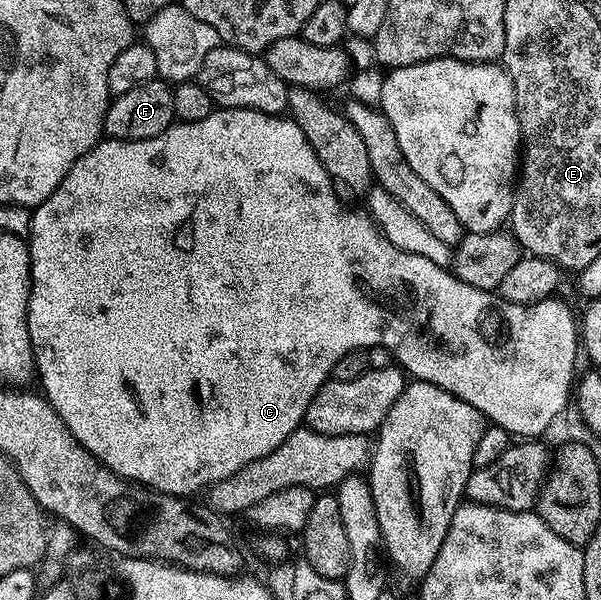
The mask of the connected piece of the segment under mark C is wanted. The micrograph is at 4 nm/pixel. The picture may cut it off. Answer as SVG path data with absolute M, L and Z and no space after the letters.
M218 107L204 119L178 121L152 139L136 139L135 141L103 139L92 147L92 151L80 155L80 159L76 159L76 163L72 163L68 175L64 175L64 179L60 179L60 187L56 187L56 191L52 191L52 195L48 195L48 199L44 199L44 203L40 203L33 210L30 218L30 232L28 234L30 298L28 299L26 318L28 319L28 335L34 352L36 377L39 382L42 380L43 390L41 389L41 392L50 406L58 412L60 419L64 419L68 431L72 431L74 438L101 465L106 465L113 473L126 478L128 481L133 481L147 489L157 489L159 493L171 493L173 497L189 498L194 495L190 493L198 493L201 489L202 492L209 490L210 486L216 484L220 479L228 479L228 475L240 471L240 467L276 451L276 447L280 447L280 443L284 443L284 439L288 439L288 435L296 432L305 422L308 403L312 403L319 387L324 382L331 380L336 363L340 363L343 355L348 355L348 351L356 351L357 349L370 351L373 350L373 345L383 345L395 357L391 358L413 380L427 381L460 399L464 399L464 403L472 403L472 407L476 407L487 422L504 427L515 438L541 438L542 432L548 427L548 423L566 410L572 401L570 384L573 383L574 385L576 381L576 378L574 379L574 364L578 361L578 353L580 357L580 327L576 322L576 317L570 314L570 309L564 302L549 299L534 302L531 305L521 305L520 303L503 300L497 292L468 287L468 283L461 281L450 269L432 263L432 259L424 259L424 255L412 255L408 251L400 251L400 247L392 247L392 243L388 243L385 235L378 230L378 226L374 224L374 220L371 219L369 213L361 208L358 208L359 210L345 209L338 202L334 189L336 190L336 185L330 172L320 163L316 151L312 151L312 143L308 143L308 139L304 139L304 131L300 131L297 123L289 116L261 113L255 109L223 109Z

